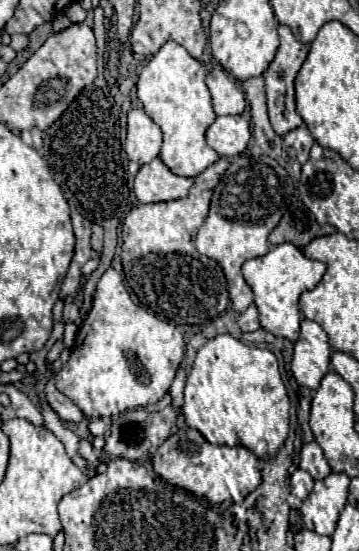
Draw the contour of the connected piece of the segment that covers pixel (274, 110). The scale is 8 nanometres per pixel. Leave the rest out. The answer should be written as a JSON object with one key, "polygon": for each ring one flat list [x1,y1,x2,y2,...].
{"polygon":[[284,25,278,27,280,33,280,47,278,53,274,57,274,61,270,63,270,67,264,73,264,81,266,81,266,97,268,97,268,115,270,115,270,123,274,127,274,131,278,135,286,135,288,131,296,129,302,125,302,117,296,113,296,103,294,103,294,79,302,67,302,63,308,57,308,45,296,41,296,37,292,35,292,31]]}

